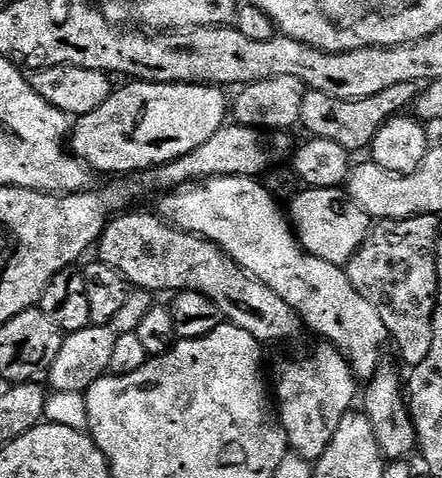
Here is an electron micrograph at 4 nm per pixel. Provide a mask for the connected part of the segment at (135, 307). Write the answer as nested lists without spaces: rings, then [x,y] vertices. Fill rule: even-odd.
[[[134,289],[131,290],[128,301],[124,301],[124,306],[116,313],[116,317],[112,317],[112,321],[95,323],[79,331],[69,332],[62,340],[60,353],[56,353],[56,361],[52,361],[50,366],[48,378],[51,384],[49,383],[49,386],[54,391],[64,393],[77,391],[85,393],[97,379],[109,372],[117,338],[137,332],[140,321],[144,321],[144,316],[148,314],[148,309],[155,306],[156,299],[151,292]]]

